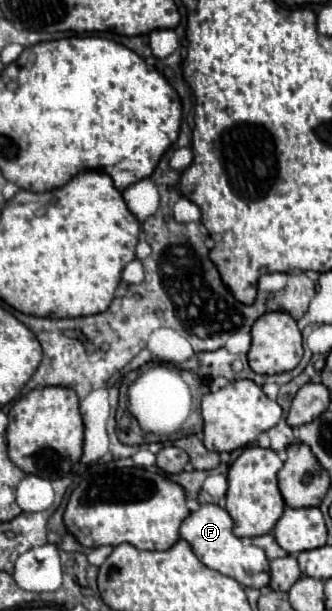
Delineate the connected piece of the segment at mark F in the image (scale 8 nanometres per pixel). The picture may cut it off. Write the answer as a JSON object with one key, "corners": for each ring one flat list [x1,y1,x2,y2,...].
{"corners":[[201,504,199,510,191,512,181,528,179,536,191,544,195,550,195,556,207,566,213,568,225,576,235,578,241,586,251,586,251,588,263,588,269,584,269,564,267,556,259,546,253,546,237,536,233,536,233,520,225,512,225,508,217,504]]}

